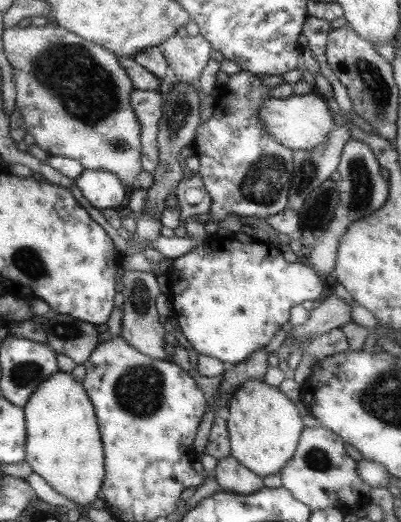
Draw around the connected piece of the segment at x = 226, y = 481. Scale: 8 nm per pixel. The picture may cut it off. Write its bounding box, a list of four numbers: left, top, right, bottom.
[214,454,265,494]

